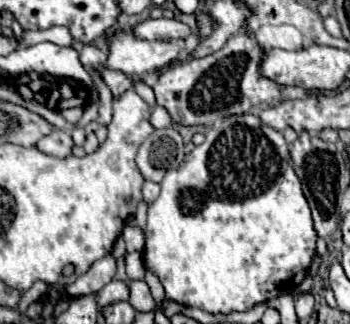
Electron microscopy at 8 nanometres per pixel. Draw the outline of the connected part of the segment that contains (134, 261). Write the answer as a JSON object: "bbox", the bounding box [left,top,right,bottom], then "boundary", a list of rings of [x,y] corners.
{"bbox":[125,252,145,280],"boundary":[[[141,252],[125,254],[125,262],[127,262],[127,276],[129,276],[129,280],[145,280],[145,266],[143,266]]]}

